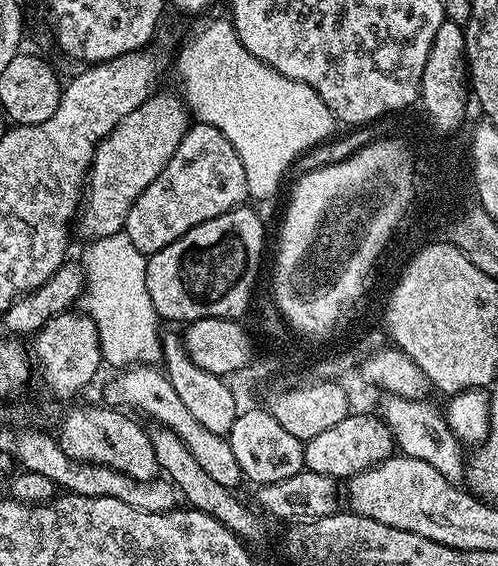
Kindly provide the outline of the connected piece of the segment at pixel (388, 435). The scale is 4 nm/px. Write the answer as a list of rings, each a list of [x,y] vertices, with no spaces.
[[[349,412],[342,423],[314,435],[314,439],[304,442],[304,468],[318,471],[318,475],[330,475],[337,479],[347,479],[353,473],[374,467],[397,452],[395,437],[387,423],[379,416],[371,417],[368,413]]]

